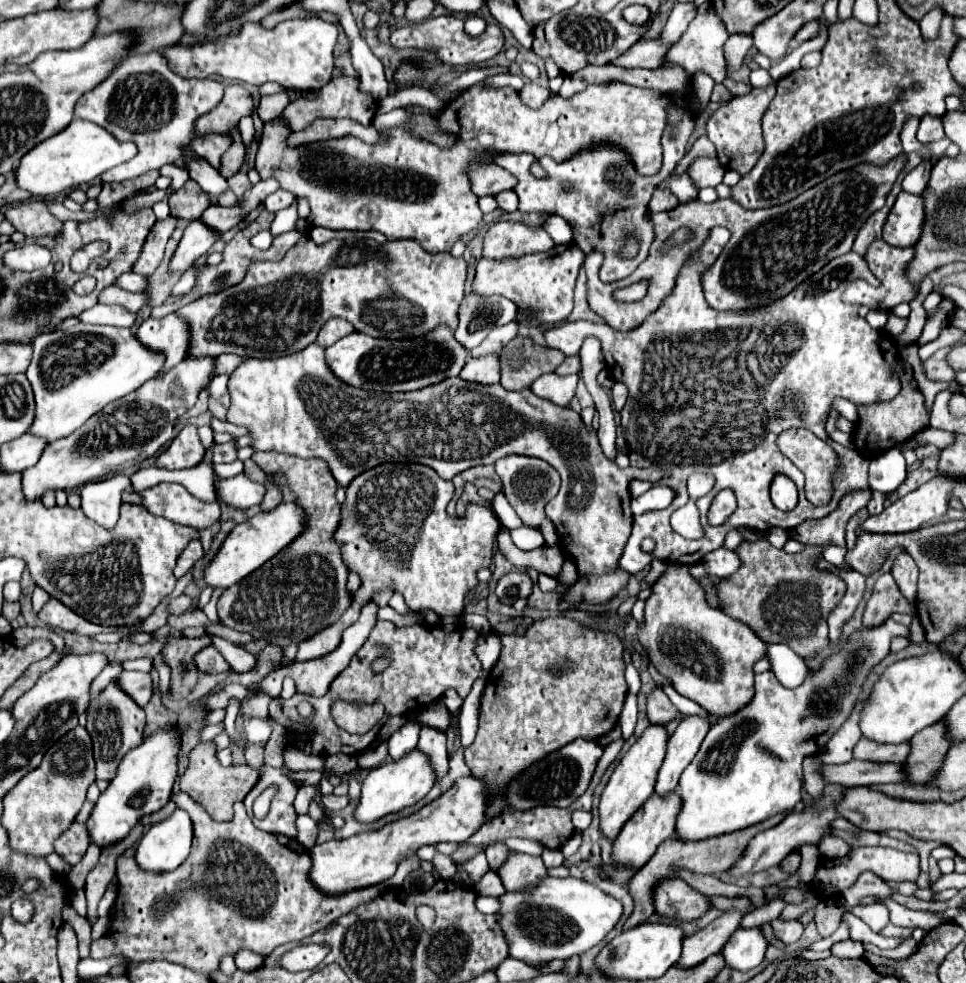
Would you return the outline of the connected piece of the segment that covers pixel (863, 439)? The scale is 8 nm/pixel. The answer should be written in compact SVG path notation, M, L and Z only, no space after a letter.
M899 362L895 366L895 376L901 382L901 390L893 400L857 406L859 418L853 428L853 444L855 444L855 450L869 460L875 458L877 454L889 450L891 446L897 446L897 444L913 438L915 434L919 434L921 430L925 430L929 426L929 412L925 406L925 396L921 394L921 390L917 386L913 386L911 366L907 362Z

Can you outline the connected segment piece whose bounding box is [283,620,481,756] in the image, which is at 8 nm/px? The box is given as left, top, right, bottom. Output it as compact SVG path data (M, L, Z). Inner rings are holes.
M379 620L369 636L369 640L357 650L357 654L351 658L351 664L333 680L329 692L321 698L313 698L313 696L303 696L303 694L295 694L289 700L285 700L283 704L283 712L285 716L289 716L295 722L313 726L313 732L303 732L295 736L295 746L299 746L305 754L317 752L315 748L319 746L319 750L327 752L331 742L341 742L343 744L343 752L355 756L361 750L367 750L375 738L379 728L383 726L385 718L367 734L349 734L345 730L341 730L333 718L331 718L331 704L335 700L345 700L351 704L375 704L381 702L385 706L387 714L407 714L411 710L419 710L425 702L433 702L437 698L443 696L445 690L453 688L463 700L467 698L473 682L479 678L481 674L481 662L477 660L477 656L473 656L473 640L477 640L479 632L475 628L467 628L457 624L457 630L453 634L445 634L443 628L439 624L433 626L411 626L411 628L397 628L393 622L385 622ZM381 654L389 654L393 656L393 664L391 668L387 668L381 674L373 674L371 670L371 662L375 658L379 658ZM299 702L311 702L311 706L315 708L311 718L301 718L297 714L297 704Z

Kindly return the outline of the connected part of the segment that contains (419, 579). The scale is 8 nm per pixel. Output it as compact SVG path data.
M379 464L349 484L347 502L341 506L341 524L335 532L335 540L341 546L343 560L349 570L361 576L361 588L353 594L353 604L339 622L299 644L297 660L315 660L331 654L341 644L343 630L357 622L361 608L373 598L375 592L381 590L399 590L411 610L433 610L441 618L459 618L463 614L467 594L479 584L477 572L491 566L493 538L499 532L499 522L493 512L483 506L469 506L465 518L451 518L445 508L453 498L453 492L453 482L439 478L433 468L423 464Z

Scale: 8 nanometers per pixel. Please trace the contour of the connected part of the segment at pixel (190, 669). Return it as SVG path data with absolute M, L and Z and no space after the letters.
M209 634L201 636L201 638L179 638L179 640L169 640L163 648L163 660L169 664L171 668L171 690L173 690L173 698L181 700L185 698L195 682L197 682L197 666L193 664L193 656L211 644Z

